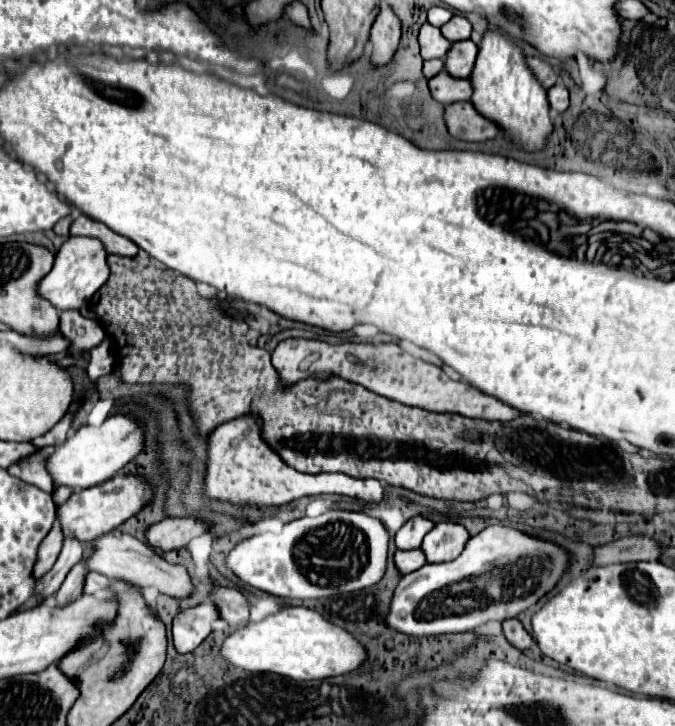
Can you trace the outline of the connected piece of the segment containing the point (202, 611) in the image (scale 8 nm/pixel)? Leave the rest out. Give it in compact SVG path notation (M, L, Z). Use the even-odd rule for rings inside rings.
M206 601L196 607L184 609L174 617L174 647L178 653L194 651L212 631L212 621L218 619L214 603Z

